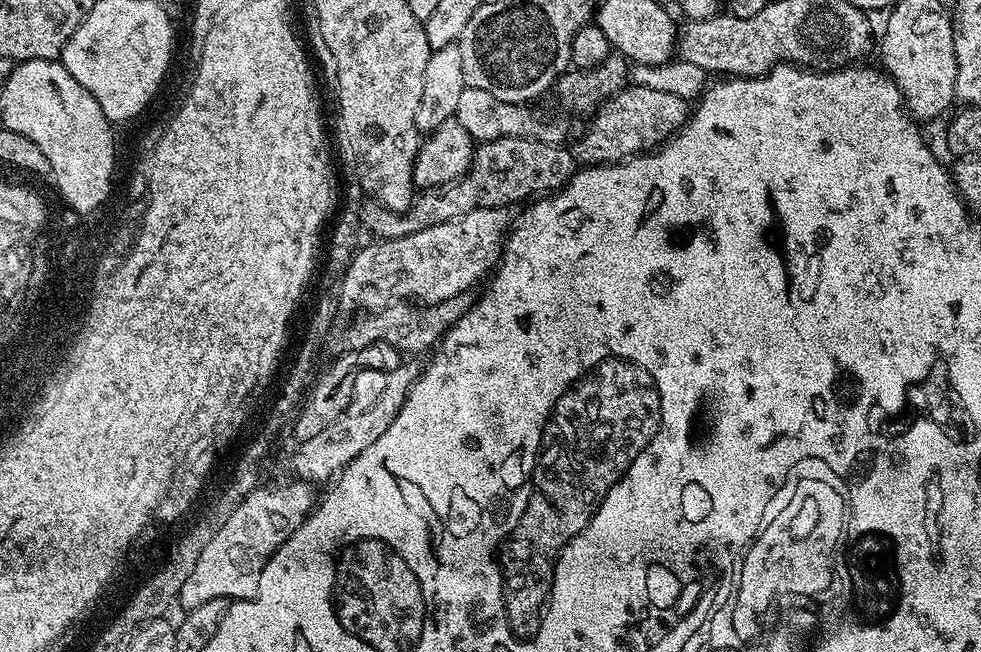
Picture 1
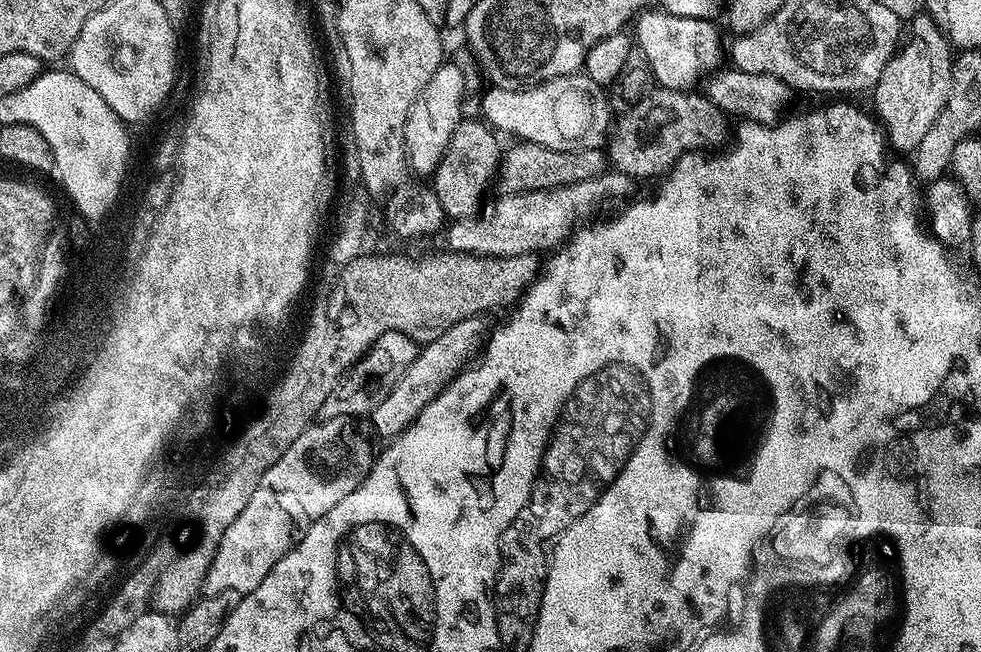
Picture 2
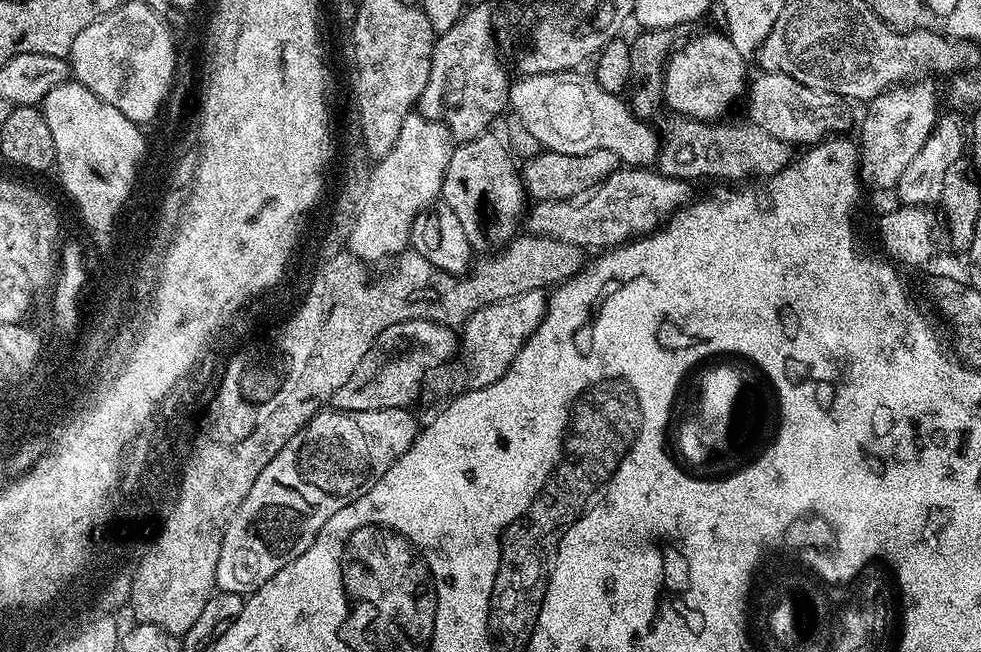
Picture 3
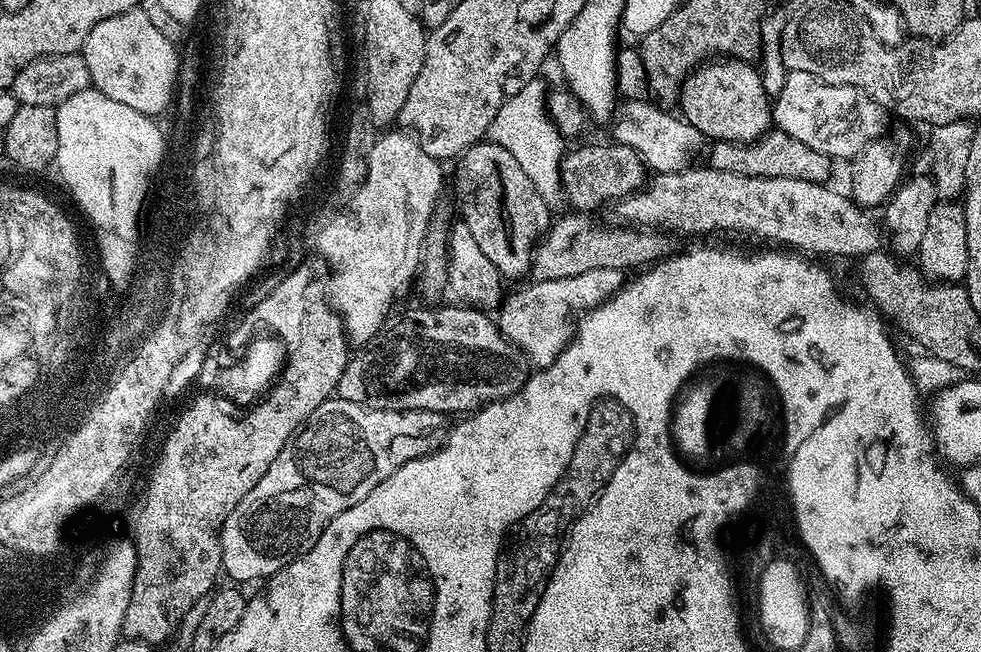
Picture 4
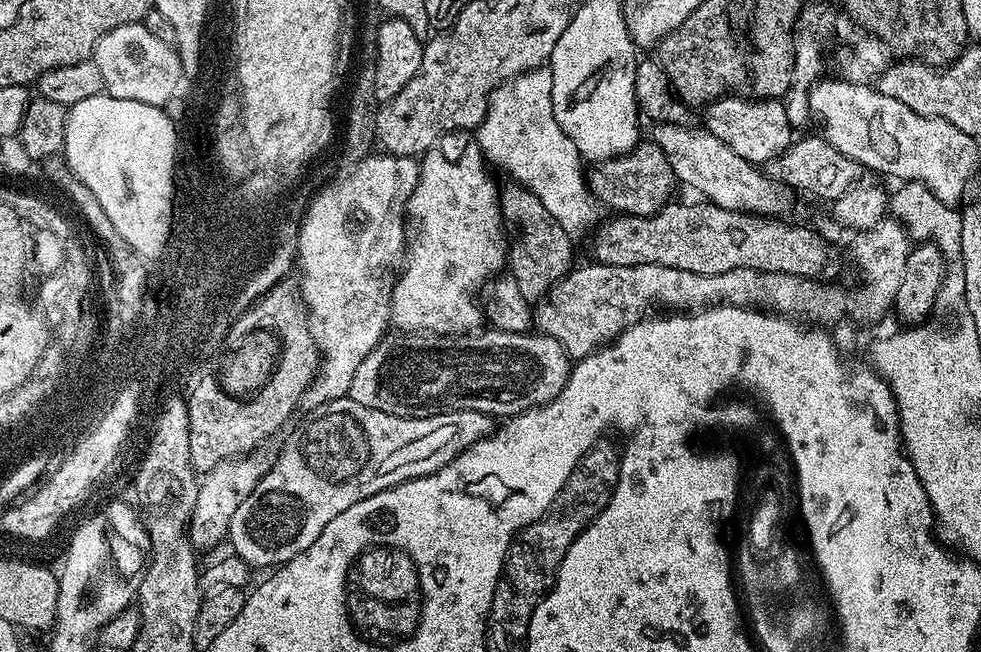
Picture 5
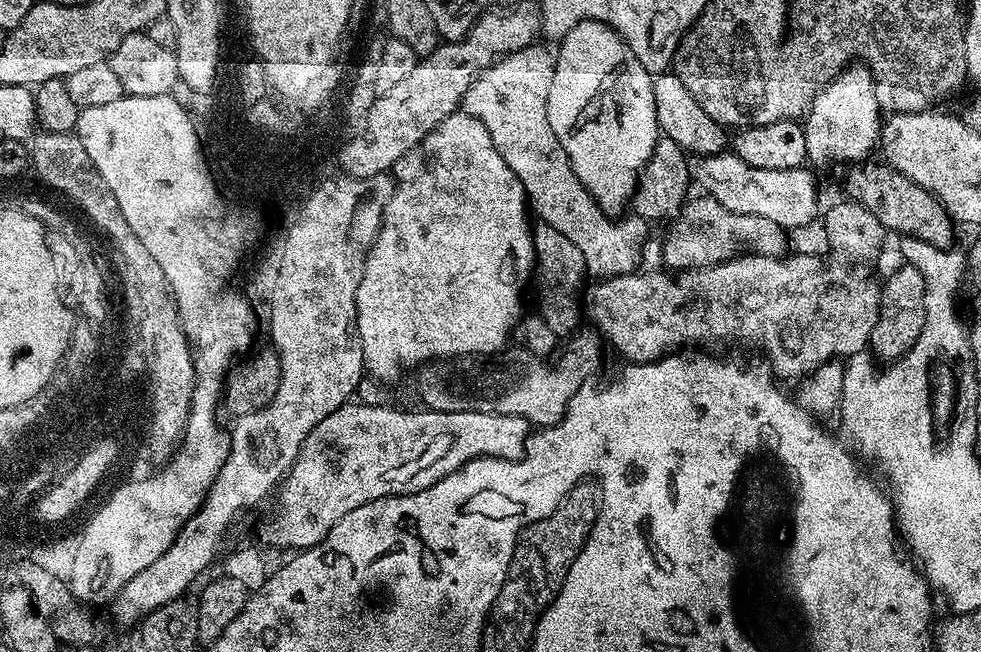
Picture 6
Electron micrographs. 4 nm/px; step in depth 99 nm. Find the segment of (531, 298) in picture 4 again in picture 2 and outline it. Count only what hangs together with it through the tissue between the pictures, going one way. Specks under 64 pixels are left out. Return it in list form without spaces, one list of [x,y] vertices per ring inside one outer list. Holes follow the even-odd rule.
[[[478,315],[462,322],[454,322],[454,326],[446,330],[446,334],[438,334],[438,338],[434,338],[417,351],[414,362],[406,366],[406,370],[389,387],[392,389],[377,404],[375,401],[371,409],[372,428],[378,435],[395,438],[405,432],[414,422],[414,418],[418,418],[421,410],[481,351],[486,340],[484,320],[483,315]]]

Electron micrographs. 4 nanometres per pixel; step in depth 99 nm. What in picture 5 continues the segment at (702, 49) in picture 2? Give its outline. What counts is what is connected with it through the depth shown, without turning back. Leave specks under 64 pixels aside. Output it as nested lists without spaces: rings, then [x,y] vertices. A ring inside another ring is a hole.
[[[721,96],[719,100],[711,101],[703,112],[702,124],[707,132],[714,134],[718,142],[726,142],[734,154],[757,166],[766,166],[778,159],[794,139],[793,126],[786,116],[784,101],[780,98],[754,100],[747,96]]]

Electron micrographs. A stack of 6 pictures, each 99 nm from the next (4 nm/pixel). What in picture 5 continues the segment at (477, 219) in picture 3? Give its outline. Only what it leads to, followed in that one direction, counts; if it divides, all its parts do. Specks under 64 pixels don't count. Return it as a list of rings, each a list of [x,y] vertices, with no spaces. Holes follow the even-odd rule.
[[[515,182],[509,183],[509,188],[506,187],[500,193],[500,211],[504,217],[505,225],[510,226],[516,231],[516,237],[511,237],[510,247],[508,249],[508,259],[506,261],[507,267],[510,269],[510,274],[518,282],[518,290],[520,291],[520,296],[526,298],[529,302],[539,302],[547,296],[548,291],[556,285],[560,279],[566,275],[567,272],[571,272],[574,267],[574,261],[572,261],[572,240],[573,237],[566,230],[562,230],[562,226],[558,226],[558,222],[554,222],[553,216],[550,214],[550,210],[546,210],[546,206],[542,206],[542,202],[538,202],[538,198],[534,195],[529,188],[524,188],[522,185]]]

